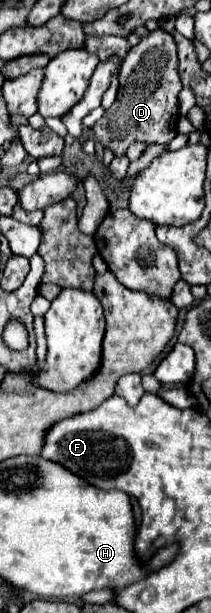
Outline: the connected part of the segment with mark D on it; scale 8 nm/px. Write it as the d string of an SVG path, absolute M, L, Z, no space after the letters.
M163 29L151 31L147 37L141 37L141 41L135 47L129 49L119 69L119 97L109 109L105 109L103 117L91 129L95 139L105 149L111 149L115 157L125 155L127 147L135 141L167 145L167 141L171 141L177 135L177 95L181 91L177 67L179 61L175 39Z

